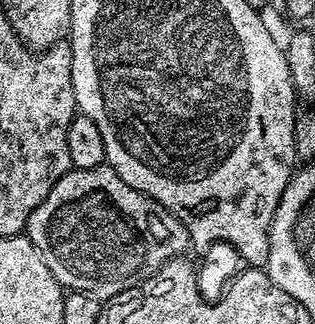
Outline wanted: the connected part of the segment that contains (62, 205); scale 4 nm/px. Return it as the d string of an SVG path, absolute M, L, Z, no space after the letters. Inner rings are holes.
M108 165L86 171L69 170L31 213L24 234L29 236L34 249L41 254L47 269L51 269L62 288L100 293L105 297L120 295L122 291L156 276L166 263L184 256L185 250L191 247L187 229L179 219L142 191L131 189L131 185L120 179Z

